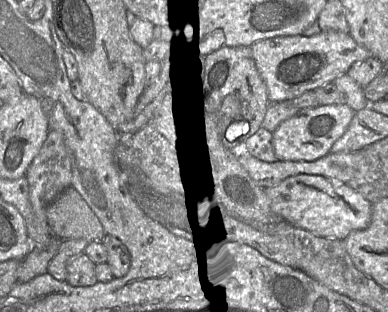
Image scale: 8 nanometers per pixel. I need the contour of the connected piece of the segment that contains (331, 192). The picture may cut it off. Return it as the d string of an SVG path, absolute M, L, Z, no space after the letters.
M300 174L265 191L272 211L280 219L317 236L343 240L351 232L367 228L371 222L372 202L339 180Z

